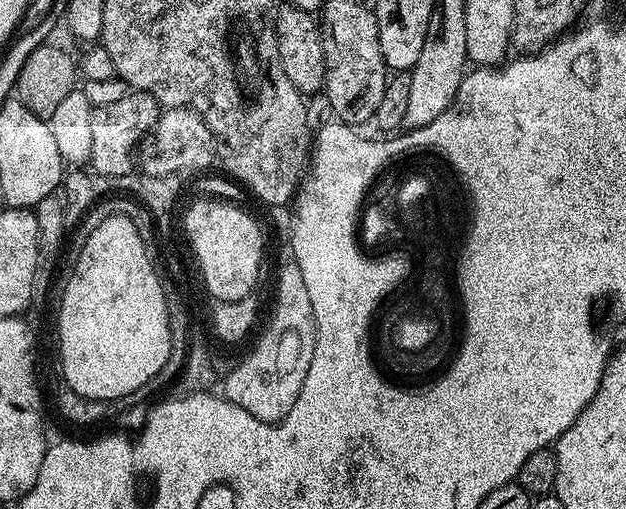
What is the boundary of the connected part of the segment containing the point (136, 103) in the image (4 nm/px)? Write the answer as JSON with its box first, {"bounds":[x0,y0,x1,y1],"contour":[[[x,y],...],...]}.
{"bounds":[88,90,163,177],"contour":[[[133,90],[123,100],[115,104],[96,107],[91,120],[91,156],[88,165],[96,173],[119,177],[121,174],[129,174],[133,166],[133,153],[141,141],[148,139],[157,126],[159,119],[163,117],[163,107],[157,102],[155,96]]]}

